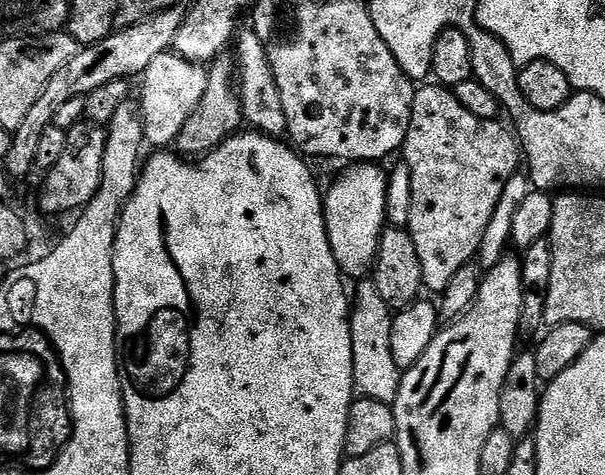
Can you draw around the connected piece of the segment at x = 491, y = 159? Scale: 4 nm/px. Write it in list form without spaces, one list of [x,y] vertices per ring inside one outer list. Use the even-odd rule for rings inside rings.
[[[441,85],[426,86],[423,90],[415,89],[410,99],[410,123],[406,125],[406,141],[402,143],[400,151],[401,157],[404,159],[404,165],[410,170],[410,187],[412,188],[412,208],[410,209],[410,221],[408,223],[408,233],[410,239],[414,241],[414,247],[418,253],[418,259],[422,265],[422,284],[428,291],[435,290],[441,292],[445,290],[450,279],[467,265],[466,262],[470,257],[474,258],[479,253],[479,246],[482,240],[482,234],[488,226],[495,221],[494,209],[498,206],[498,201],[502,198],[502,185],[505,184],[506,178],[510,178],[514,174],[514,169],[520,164],[520,147],[516,141],[515,135],[511,133],[505,126],[501,126],[501,121],[487,120],[477,118],[471,111],[459,102],[449,89],[443,88]]]

